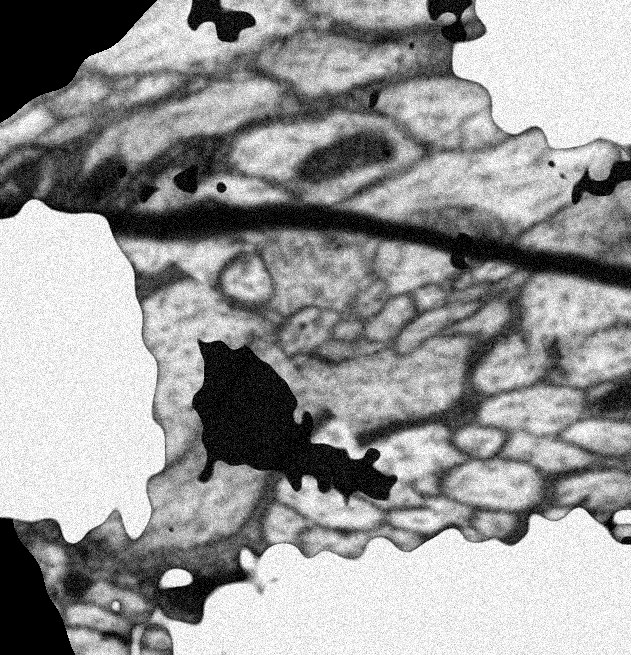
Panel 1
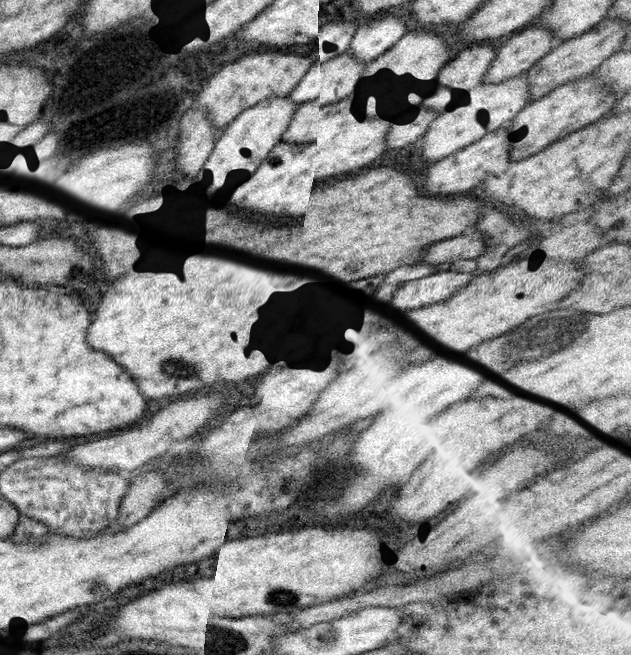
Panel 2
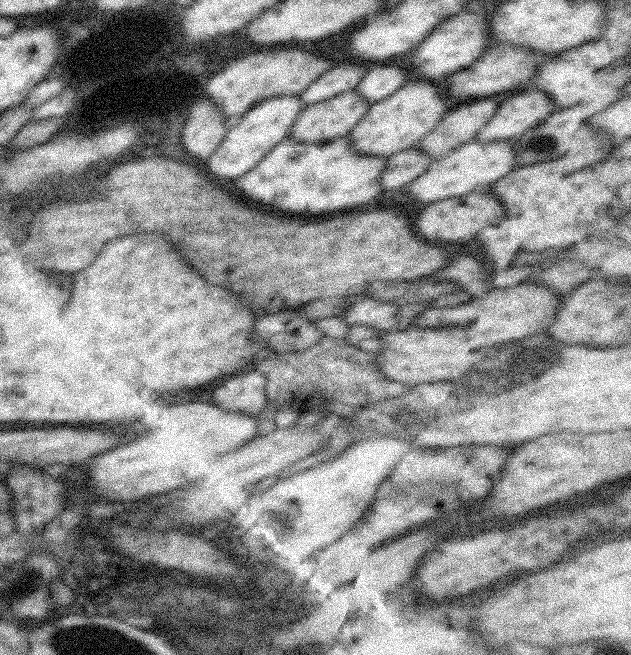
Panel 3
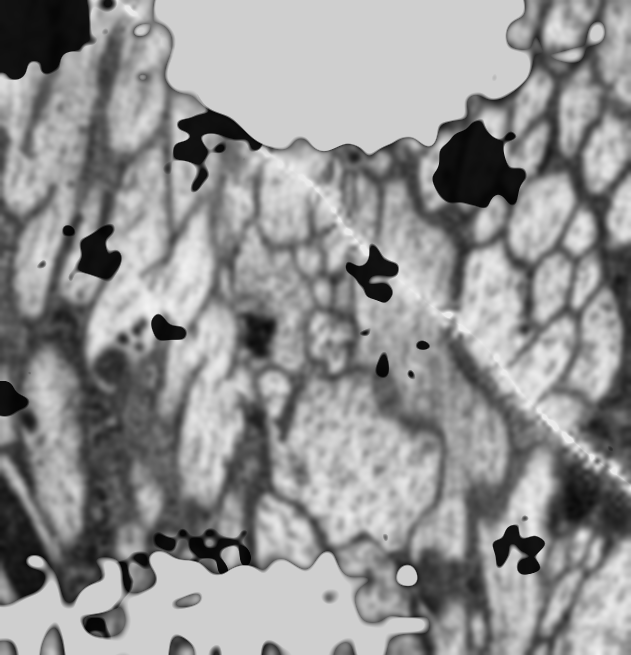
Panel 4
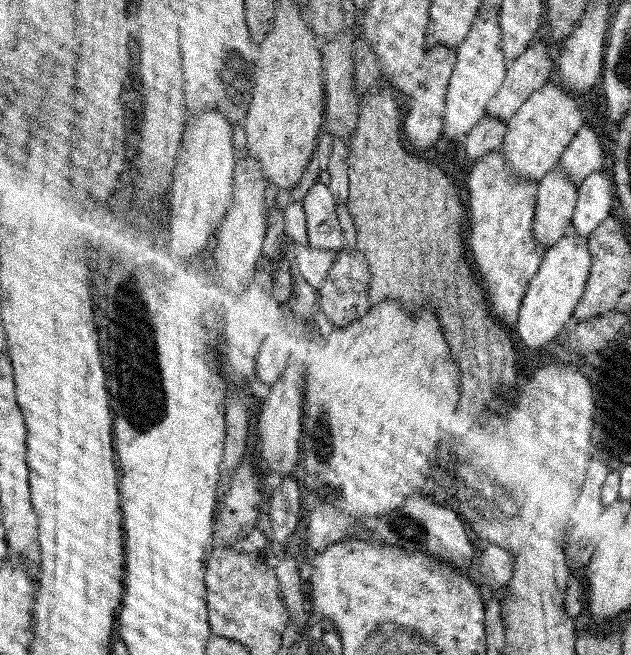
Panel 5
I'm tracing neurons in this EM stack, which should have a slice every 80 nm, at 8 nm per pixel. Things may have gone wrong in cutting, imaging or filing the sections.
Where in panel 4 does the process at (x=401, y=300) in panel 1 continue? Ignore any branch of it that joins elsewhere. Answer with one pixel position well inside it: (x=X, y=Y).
(x=334, y=243)

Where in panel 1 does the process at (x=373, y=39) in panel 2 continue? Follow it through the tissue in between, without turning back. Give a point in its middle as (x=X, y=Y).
(x=492, y=524)

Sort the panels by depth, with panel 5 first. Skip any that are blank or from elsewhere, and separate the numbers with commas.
5, 2, 4, 3, 1

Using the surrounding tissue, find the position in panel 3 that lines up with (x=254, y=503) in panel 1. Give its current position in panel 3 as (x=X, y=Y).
(x=176, y=174)

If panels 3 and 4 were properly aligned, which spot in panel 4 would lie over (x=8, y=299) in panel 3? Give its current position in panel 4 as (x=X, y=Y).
(x=378, y=612)

